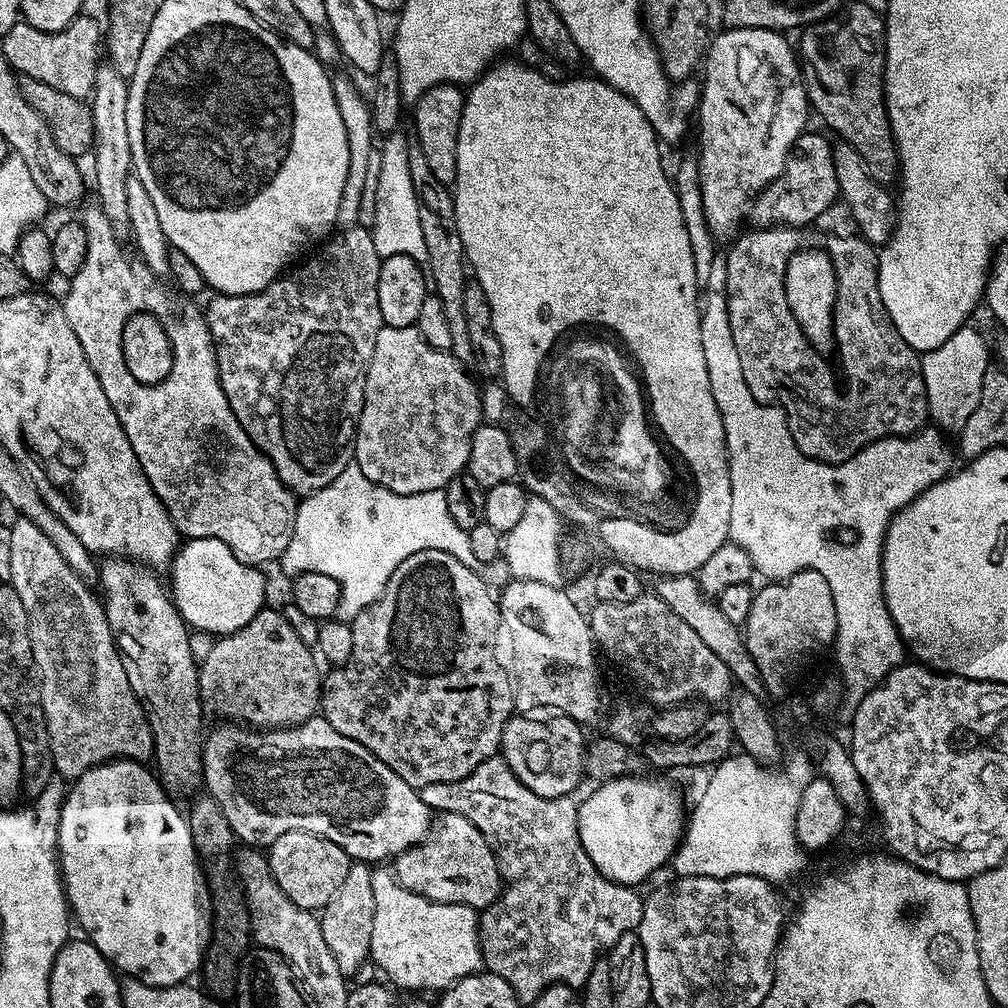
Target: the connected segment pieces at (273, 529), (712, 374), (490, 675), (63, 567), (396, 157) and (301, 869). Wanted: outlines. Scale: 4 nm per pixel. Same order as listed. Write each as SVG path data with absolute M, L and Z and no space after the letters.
M92 204L80 217L80 223L86 230L87 250L86 259L79 267L78 274L70 278L68 297L63 297L62 303L66 322L70 322L70 330L78 334L78 342L82 342L82 350L86 350L86 362L90 362L90 370L98 374L98 382L102 382L102 390L106 390L106 398L110 398L110 406L114 414L118 414L118 422L122 430L126 430L126 438L130 438L130 446L134 446L134 454L138 454L138 462L158 498L166 506L174 526L180 531L181 537L197 540L198 538L218 538L218 542L226 542L230 550L234 550L234 558L243 564L265 566L279 561L286 546L290 546L290 538L294 534L294 518L298 497L295 492L284 485L278 478L270 458L254 446L250 434L242 430L238 418L234 418L234 410L230 410L230 402L222 390L222 382L216 365L216 351L212 349L212 335L208 332L208 321L204 319L201 309L188 308L181 314L172 301L172 296L161 285L161 279L153 274L144 262L137 257L133 258L126 252L121 237L115 225L107 218L105 212L97 205Z
M716 254L713 258L711 263L710 269L710 278L706 281L706 284L702 288L702 307L700 310L700 329L702 330L702 351L705 355L706 359L706 370L707 374L709 375L710 379L710 388L711 393L714 394L715 404L718 406L719 413L723 416L723 429L726 430L726 446L728 447L728 465L730 466L730 530L728 531L728 538L731 543L737 544L738 546L742 546L742 550L746 550L746 554L750 555L751 564L753 567L753 571L760 575L764 576L763 579L767 581L773 580L785 580L786 578L790 578L794 574L800 573L802 570L806 570L809 568L810 570L814 570L818 574L822 574L822 578L826 578L826 582L830 582L830 594L834 594L834 614L838 618L838 626L836 627L836 642L834 645L834 653L836 652L836 664L840 667L840 680L844 684L852 683L854 687L860 688L859 690L856 688L852 688L848 692L848 700L850 702L849 705L855 706L859 704L860 697L865 696L866 694L870 694L870 690L874 690L878 685L883 682L883 680L889 676L894 669L900 667L901 664L905 663L906 660L906 649L904 647L904 639L900 637L898 634L898 630L894 626L894 618L890 618L890 610L886 606L886 598L884 597L884 591L882 590L882 570L884 567L880 565L882 562L882 550L884 549L884 535L886 534L886 530L890 526L890 522L898 513L904 509L907 504L914 504L916 503L916 499L920 494L925 492L926 490L930 490L930 486L934 486L938 481L943 480L945 476L949 475L953 471L954 465L952 465L952 452L954 456L954 448L947 444L944 441L944 436L940 432L935 432L932 429L932 426L925 427L923 430L911 435L911 436L887 436L885 440L879 440L878 442L874 442L873 444L867 444L865 448L862 449L861 452L858 454L854 454L850 459L846 462L842 462L841 464L823 464L821 460L812 460L806 454L802 454L802 450L798 450L797 443L794 442L794 434L790 434L790 426L788 424L788 415L785 412L777 407L776 405L767 405L758 402L756 398L754 398L753 394L750 392L750 388L746 384L746 380L743 377L742 373L742 364L741 359L738 355L738 348L734 343L734 334L730 334L730 314L728 313L728 295L726 294L726 262L728 261L727 255L724 254Z
M422 550L418 554L410 554L394 574L390 574L390 582L386 590L373 604L366 610L362 610L351 621L353 634L353 653L349 660L340 667L333 667L329 676L328 673L323 677L320 690L320 707L324 720L338 730L338 734L346 734L346 738L354 738L370 754L374 754L402 782L406 782L414 789L422 786L430 786L434 782L458 782L462 778L469 776L474 769L482 766L486 758L497 755L500 750L500 739L502 730L506 722L514 715L514 693L512 691L512 680L504 671L498 655L498 637L500 635L500 605L493 589L486 583L483 575L479 576L476 568L468 568L451 552L442 550Z
M16 518L16 521L11 521L10 539L10 583L14 590L18 590L18 598L22 598L22 606L26 606L26 618L30 626L30 642L34 650L36 670L40 677L42 710L46 714L46 730L50 734L50 750L52 751L52 761L56 767L55 775L63 776L65 781L74 782L82 774L86 774L86 770L90 770L99 764L106 764L110 760L123 758L141 762L147 761L147 756L149 759L153 755L152 727L148 721L148 716L144 713L144 708L140 704L140 700L130 690L130 678L126 678L126 666L122 666L120 651L116 648L116 639L112 636L108 619L104 613L103 603L98 599L97 593L95 591L92 593L88 589L91 587L80 579L80 575L66 562L66 558L62 558L62 554L58 554L58 546L54 546L54 542L50 542L50 538L46 538L46 534L34 522L23 518Z
M397 132L387 135L379 147L381 154L380 175L376 189L376 217L370 229L374 238L375 250L381 259L394 254L406 254L422 266L427 265L429 254L426 240L422 236L422 224L419 221L417 194L411 181L408 138Z
M309 832L282 834L282 838L267 845L266 855L278 886L282 886L282 894L286 894L286 898L290 898L294 906L309 910L322 910L328 905L330 898L338 894L338 886L342 886L342 881L346 879L350 863L342 846Z

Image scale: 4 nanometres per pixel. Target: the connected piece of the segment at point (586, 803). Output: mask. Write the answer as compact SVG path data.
M647 774L616 777L595 785L596 789L578 804L578 834L590 862L615 884L640 886L647 876L667 865L680 844L686 827L686 808L680 792L668 780L655 780Z

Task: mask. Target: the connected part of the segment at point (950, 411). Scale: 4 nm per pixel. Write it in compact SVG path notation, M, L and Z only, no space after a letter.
M972 326L960 328L942 346L923 353L920 361L924 389L928 399L928 414L940 428L952 434L959 433L966 426L966 418L974 414L982 398L982 378L988 373L990 344L983 340Z

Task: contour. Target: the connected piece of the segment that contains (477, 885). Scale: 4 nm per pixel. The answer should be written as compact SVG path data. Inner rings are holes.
M457 812L443 813L422 843L395 857L395 883L439 904L461 904L477 910L489 908L502 891L500 867L486 838Z

